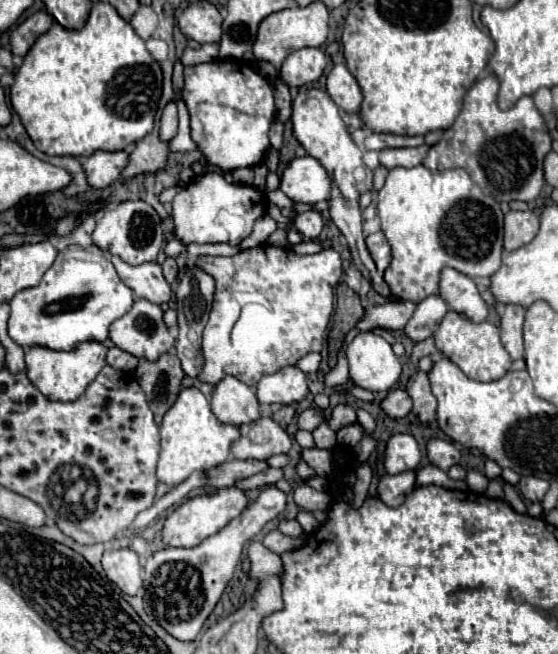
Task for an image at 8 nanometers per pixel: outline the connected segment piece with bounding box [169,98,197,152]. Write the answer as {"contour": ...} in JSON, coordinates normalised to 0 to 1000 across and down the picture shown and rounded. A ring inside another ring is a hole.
{"contour":[[[328,150],[317,153],[321,162],[321,202],[317,208],[303,217],[303,229],[310,232],[339,232],[339,229],[353,229],[353,220],[346,217],[342,205],[339,205],[339,171],[332,165]]]}

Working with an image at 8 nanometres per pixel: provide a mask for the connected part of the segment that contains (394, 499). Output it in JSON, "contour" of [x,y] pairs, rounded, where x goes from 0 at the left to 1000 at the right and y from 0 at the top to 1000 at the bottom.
{"contour":[[[729,719],[729,722],[708,725],[708,728],[690,725],[676,746],[679,761],[701,777],[719,774],[726,768],[726,758],[744,746],[744,728],[747,728],[744,719]]]}

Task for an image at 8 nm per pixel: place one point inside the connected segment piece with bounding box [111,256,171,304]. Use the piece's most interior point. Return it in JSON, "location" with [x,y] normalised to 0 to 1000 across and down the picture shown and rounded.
{"location":[262,428]}

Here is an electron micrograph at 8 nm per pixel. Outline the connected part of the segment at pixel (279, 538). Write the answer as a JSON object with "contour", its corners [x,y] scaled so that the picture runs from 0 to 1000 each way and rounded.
{"contour":[[[489,810],[482,817],[475,817],[475,823],[468,826],[475,838],[482,838],[486,844],[514,844],[514,841],[525,841],[525,838],[536,838],[539,832],[547,830],[548,817],[538,820],[536,823],[518,823],[511,817],[504,817],[500,810]]]}

